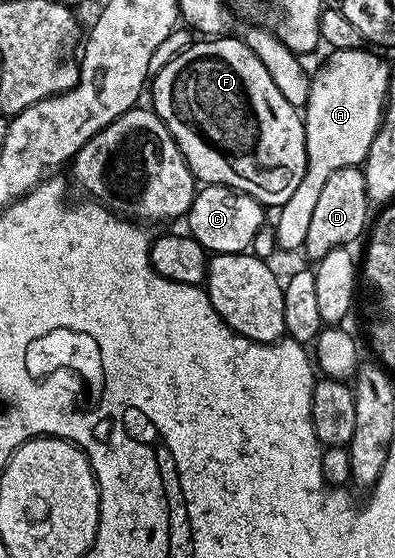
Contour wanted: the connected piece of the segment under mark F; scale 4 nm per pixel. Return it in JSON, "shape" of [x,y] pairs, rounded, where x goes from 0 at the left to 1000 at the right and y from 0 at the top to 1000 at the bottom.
{"shape":[[[547,63],[534,70],[499,72],[478,88],[463,88],[451,100],[430,106],[430,113],[420,113],[420,120],[403,124],[382,140],[380,188],[410,220],[420,220],[499,326],[570,332],[633,349],[671,371],[706,371],[727,364],[775,310],[770,213],[762,197],[714,177],[714,163],[694,156],[684,127],[663,120],[663,106],[633,91],[615,70],[587,65]]]}

